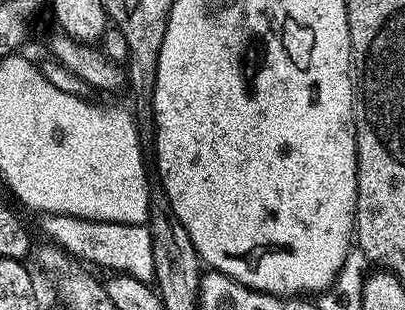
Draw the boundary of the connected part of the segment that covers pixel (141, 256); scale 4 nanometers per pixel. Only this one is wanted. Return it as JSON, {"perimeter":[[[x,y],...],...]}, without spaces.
{"perimeter":[[[49,214],[42,219],[43,228],[54,245],[60,246],[74,258],[86,263],[105,266],[121,274],[132,274],[137,280],[150,283],[154,279],[153,244],[147,226],[113,224],[112,222],[90,222],[68,214]]]}

